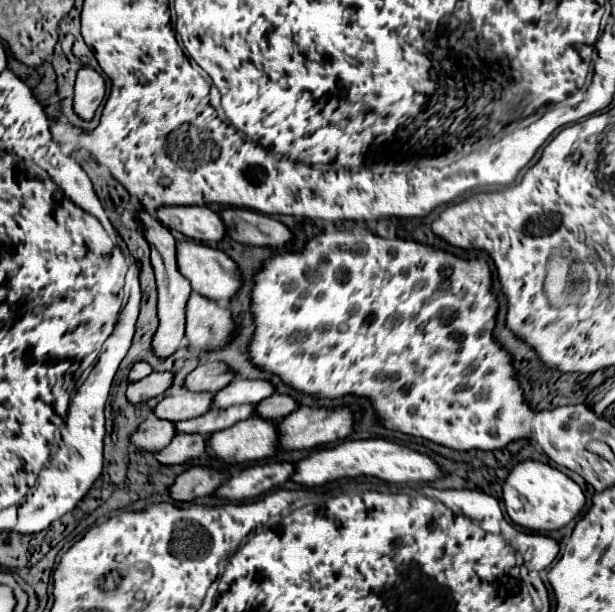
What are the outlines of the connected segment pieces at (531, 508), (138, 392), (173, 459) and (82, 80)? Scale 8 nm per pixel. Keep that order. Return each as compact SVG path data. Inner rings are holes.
M520 462L512 468L504 482L504 504L510 520L532 532L560 530L564 528L584 506L584 494L576 482L572 482L560 470L542 462Z
M152 372L152 374L146 376L144 380L138 380L138 382L128 384L126 398L128 398L128 402L132 402L132 404L146 402L146 400L150 400L150 398L166 392L168 386L170 386L170 382L172 382L172 374L168 374L168 372L162 372L162 374Z
M178 434L154 458L162 466L176 466L176 464L186 464L188 460L202 456L204 450L206 450L206 436L202 436L202 434Z
M82 68L76 78L76 92L74 92L74 112L82 120L92 120L100 102L104 100L106 88L104 88L104 78L90 70Z

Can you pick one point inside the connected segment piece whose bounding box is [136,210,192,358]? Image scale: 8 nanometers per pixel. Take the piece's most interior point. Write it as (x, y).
(173, 291)

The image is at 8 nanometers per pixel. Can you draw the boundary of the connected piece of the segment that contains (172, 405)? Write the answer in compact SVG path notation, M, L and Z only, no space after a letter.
M182 392L172 398L164 398L152 412L156 418L178 422L178 420L190 420L210 410L212 394L196 394L196 392Z

